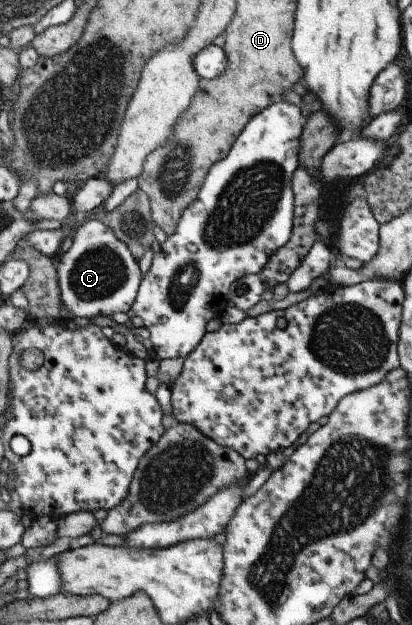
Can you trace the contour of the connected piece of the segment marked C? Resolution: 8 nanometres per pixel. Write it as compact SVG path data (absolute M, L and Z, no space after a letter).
M85 221L72 236L72 244L54 260L59 305L73 318L128 313L142 279L138 262L128 247L102 221Z

